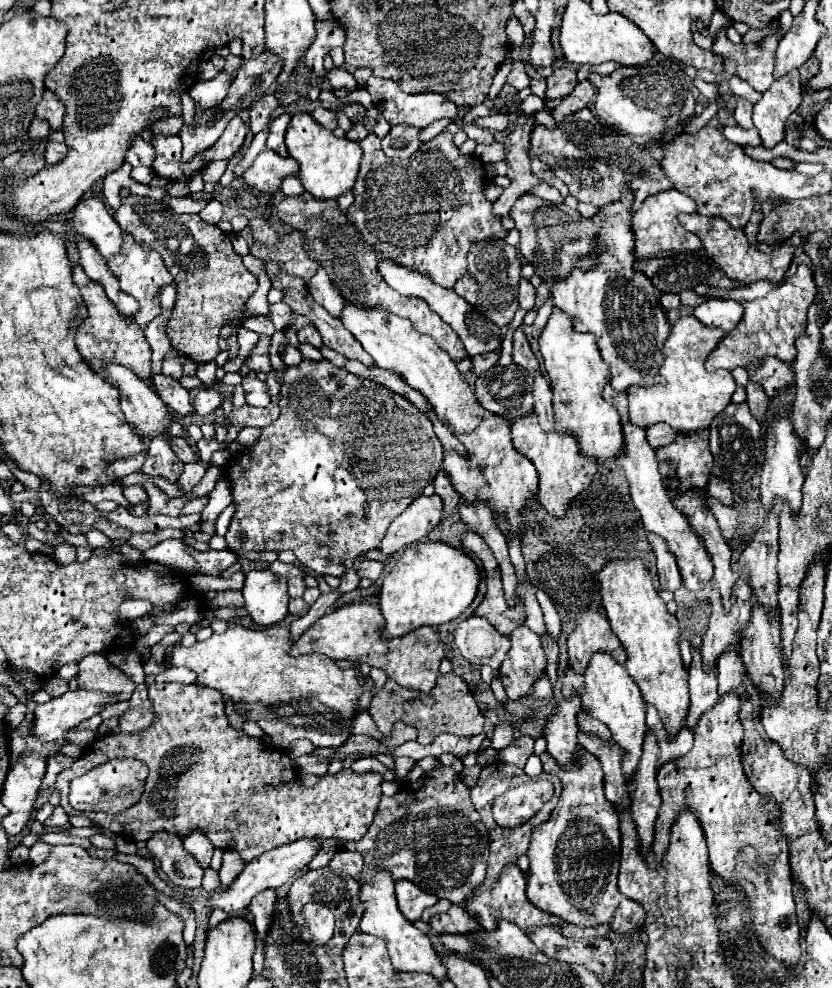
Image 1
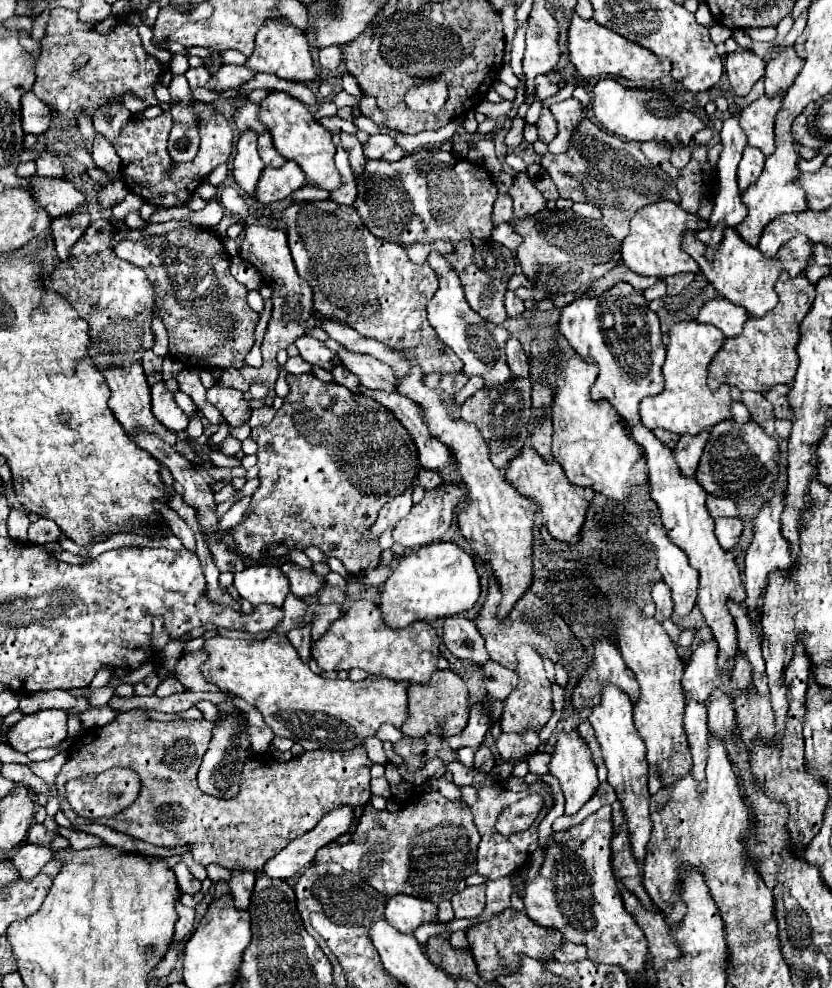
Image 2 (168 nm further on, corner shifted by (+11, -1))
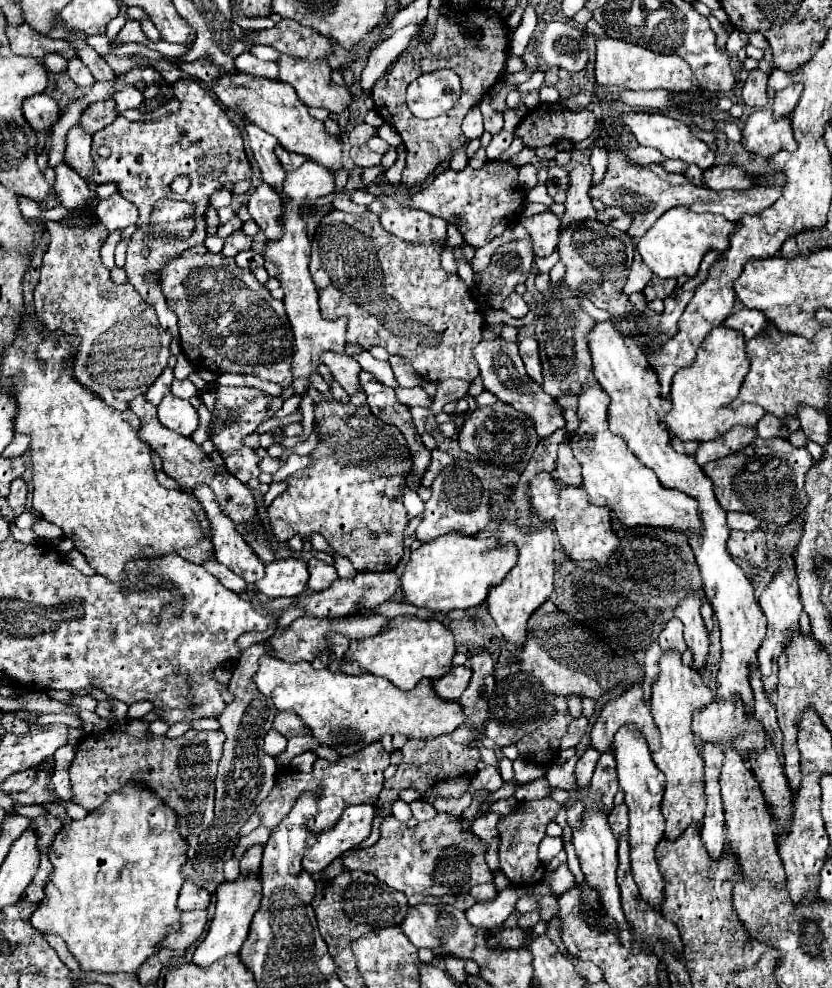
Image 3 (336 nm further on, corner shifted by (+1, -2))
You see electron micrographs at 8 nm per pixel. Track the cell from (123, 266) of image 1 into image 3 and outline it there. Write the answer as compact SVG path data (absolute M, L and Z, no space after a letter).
M32 217L30 223L44 223L44 231L50 233L50 247L44 253L42 269L40 269L40 283L34 289L34 305L36 317L42 323L44 331L64 331L66 335L80 335L82 337L82 357L88 359L88 369L82 371L80 383L90 389L98 399L118 411L126 411L130 401L138 395L144 395L148 387L162 375L170 357L170 335L160 329L154 307L146 305L140 293L130 285L116 285L110 279L110 271L100 261L100 247L106 241L106 229L92 225L88 229L66 227L62 223L54 223L42 217Z

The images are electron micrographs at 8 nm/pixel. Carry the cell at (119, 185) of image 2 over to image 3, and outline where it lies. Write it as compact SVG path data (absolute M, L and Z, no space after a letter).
M114 193L96 205L96 217L108 229L108 233L112 233L136 225L138 209L130 201L126 201L120 193Z

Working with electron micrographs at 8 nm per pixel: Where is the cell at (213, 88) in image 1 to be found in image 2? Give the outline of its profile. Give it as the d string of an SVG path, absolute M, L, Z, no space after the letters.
M222 66L216 74L210 76L206 88L212 90L212 92L234 90L240 84L244 84L244 80L250 80L252 74L256 74L256 72L246 68L246 66Z

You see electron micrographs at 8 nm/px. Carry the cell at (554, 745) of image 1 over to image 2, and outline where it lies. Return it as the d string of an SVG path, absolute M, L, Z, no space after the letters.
M578 730L572 732L558 732L556 744L552 748L552 760L550 760L550 774L558 778L562 794L566 798L566 814L574 814L580 810L584 802L590 800L590 796L598 788L598 776L596 776L596 766L592 762L592 752L586 744L586 740L578 734Z

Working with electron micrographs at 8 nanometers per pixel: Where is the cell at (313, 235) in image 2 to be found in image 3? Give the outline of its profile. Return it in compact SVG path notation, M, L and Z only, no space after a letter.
M330 211L322 217L320 227L312 239L310 273L320 295L320 313L328 321L348 317L346 343L362 349L376 345L384 347L390 355L406 357L418 375L426 381L462 379L474 381L480 373L472 349L482 341L484 313L476 303L472 291L468 297L468 285L458 277L450 275L440 265L442 245L430 243L408 243L392 233L386 233L380 225L380 217L372 211L364 215L350 215L342 211Z

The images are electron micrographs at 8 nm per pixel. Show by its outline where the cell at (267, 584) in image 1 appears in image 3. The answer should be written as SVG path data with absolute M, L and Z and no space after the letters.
M286 557L266 565L266 577L256 583L256 589L268 597L294 597L306 589L308 577L304 559Z

